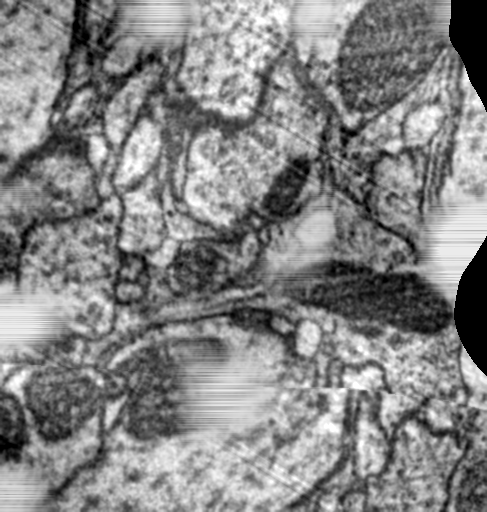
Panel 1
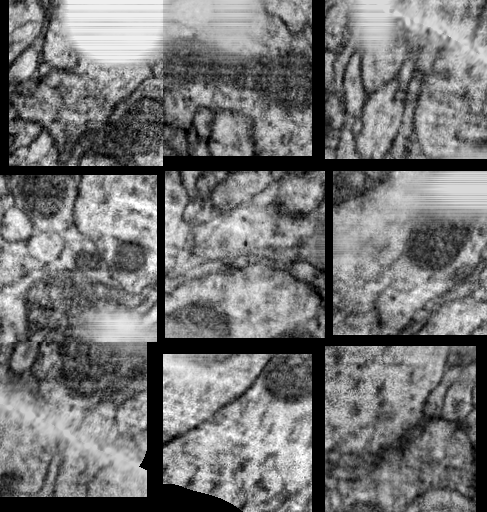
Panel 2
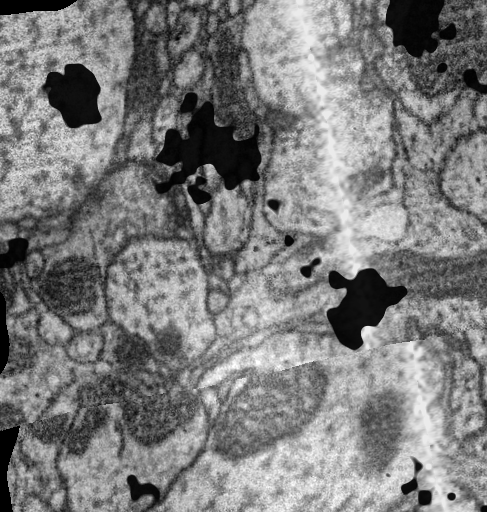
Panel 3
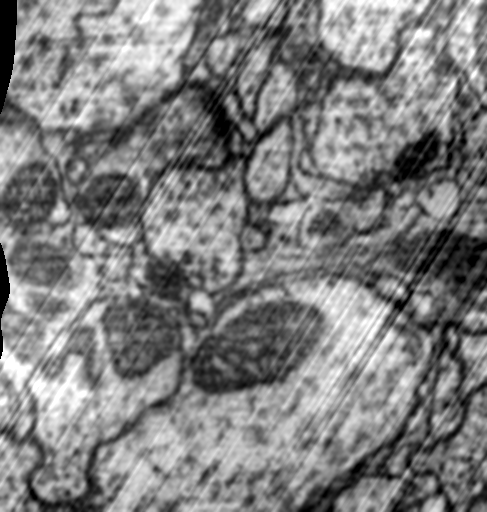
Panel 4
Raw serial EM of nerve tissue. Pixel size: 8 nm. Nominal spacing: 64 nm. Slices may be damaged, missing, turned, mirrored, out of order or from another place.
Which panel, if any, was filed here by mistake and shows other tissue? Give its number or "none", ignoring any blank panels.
none

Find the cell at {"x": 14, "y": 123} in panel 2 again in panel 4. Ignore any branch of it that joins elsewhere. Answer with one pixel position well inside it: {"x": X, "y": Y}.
{"x": 424, "y": 487}

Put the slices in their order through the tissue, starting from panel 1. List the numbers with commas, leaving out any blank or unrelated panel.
1, 4, 3, 2

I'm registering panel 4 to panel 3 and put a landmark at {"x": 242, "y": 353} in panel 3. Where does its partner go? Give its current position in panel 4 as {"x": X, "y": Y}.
{"x": 270, "y": 290}

